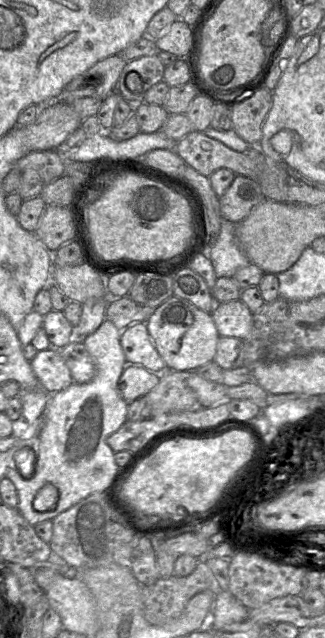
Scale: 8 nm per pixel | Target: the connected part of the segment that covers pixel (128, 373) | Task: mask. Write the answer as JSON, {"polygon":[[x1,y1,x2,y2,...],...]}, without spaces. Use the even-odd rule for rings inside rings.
{"polygon":[[127,364,120,376,118,389,127,404,144,397,160,382,157,374,141,365]]}

